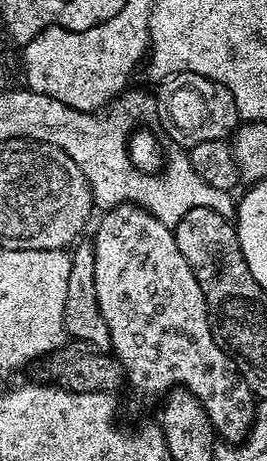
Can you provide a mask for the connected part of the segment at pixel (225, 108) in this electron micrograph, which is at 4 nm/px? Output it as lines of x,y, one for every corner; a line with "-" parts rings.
177,72
176,75
161,81
159,92
156,92
156,120
170,136
178,140
190,140
191,145
213,140
226,140
237,129
240,117
232,94
220,82
209,80
206,76
191,72

